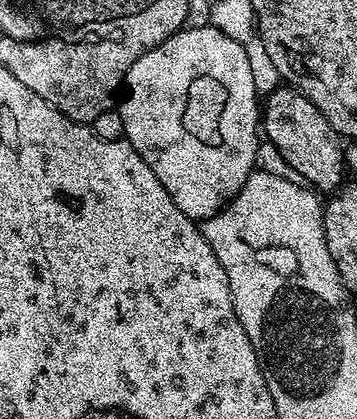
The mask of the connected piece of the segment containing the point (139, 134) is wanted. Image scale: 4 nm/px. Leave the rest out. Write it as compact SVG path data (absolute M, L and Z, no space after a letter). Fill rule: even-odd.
M210 24L200 29L184 27L179 32L172 33L170 37L165 38L157 47L142 53L133 63L133 67L129 67L117 110L125 123L124 138L137 151L137 155L141 155L145 163L149 163L153 175L161 179L161 187L169 191L169 199L173 199L173 203L177 203L177 207L181 207L181 211L185 211L185 215L196 223L206 221L207 218L220 213L225 206L230 205L233 198L241 191L245 179L249 179L249 175L256 168L256 157L261 142L261 95L253 87L253 71L249 68L249 57L245 55L245 49L241 47L241 43L211 28Z

